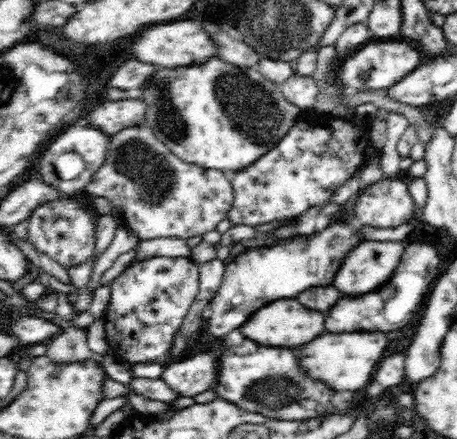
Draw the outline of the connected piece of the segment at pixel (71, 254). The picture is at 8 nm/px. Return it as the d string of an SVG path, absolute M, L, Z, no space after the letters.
M80 196L60 197L38 207L28 219L29 234L25 239L38 251L50 255L64 268L86 262L92 255L95 242L97 218L80 202Z

